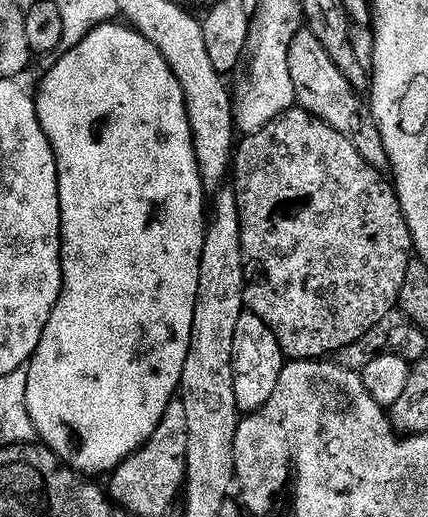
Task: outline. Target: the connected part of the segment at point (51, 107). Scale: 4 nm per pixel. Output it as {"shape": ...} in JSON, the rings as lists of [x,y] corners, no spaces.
{"shape":[[[101,24],[74,49],[65,50],[57,58],[59,61],[47,71],[38,93],[36,89],[40,127],[58,161],[58,199],[62,216],[62,290],[44,327],[44,335],[28,362],[27,407],[41,444],[52,450],[63,465],[69,465],[79,475],[109,474],[117,469],[154,436],[156,427],[160,427],[160,419],[164,419],[168,407],[175,400],[190,350],[194,308],[200,287],[200,263],[208,228],[208,190],[202,186],[202,176],[198,170],[184,91],[157,47],[147,37],[140,35],[137,29],[118,24]]]}

